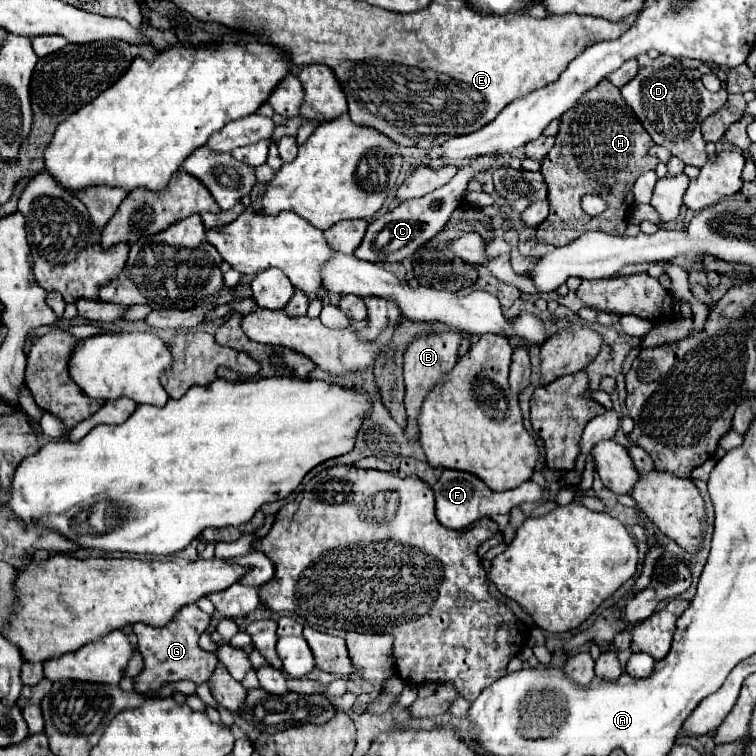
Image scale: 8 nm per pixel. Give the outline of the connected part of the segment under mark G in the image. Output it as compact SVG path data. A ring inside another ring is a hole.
M190 604L178 612L178 618L174 622L168 622L162 628L152 628L146 624L136 624L134 634L138 638L138 652L144 658L144 670L140 674L140 680L148 686L136 686L136 692L148 692L158 690L162 684L168 682L180 682L180 680L192 680L194 684L208 682L210 674L214 672L218 658L212 652L204 652L198 646L200 634L208 628L210 616L202 612L196 604Z

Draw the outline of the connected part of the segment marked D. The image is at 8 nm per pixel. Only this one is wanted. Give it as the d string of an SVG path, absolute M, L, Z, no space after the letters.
M640 54L638 64L638 74L620 88L622 100L630 106L630 110L634 110L644 130L656 144L664 146L686 164L702 168L708 162L708 156L706 142L700 134L700 124L706 116L726 104L728 92L724 88L718 92L706 90L698 74L684 68L680 60L672 56L658 56L656 60L652 60L648 54Z

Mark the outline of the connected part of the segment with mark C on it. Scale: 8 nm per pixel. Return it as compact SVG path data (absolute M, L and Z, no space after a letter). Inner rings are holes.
M484 154L484 156L478 156L472 160L472 164L460 168L456 172L456 176L444 184L442 188L426 194L426 196L420 196L420 198L410 198L410 200L404 200L400 206L396 206L394 210L382 214L378 220L374 220L368 230L366 230L366 236L360 244L360 248L354 252L356 258L360 260L368 260L368 262L400 262L408 256L412 256L420 246L424 246L428 240L432 240L438 232L444 230L450 214L460 206L462 202L462 194L466 192L468 188L468 180L476 178L480 172L484 170L490 170L498 160L502 160L500 154ZM376 234L378 234L378 250L374 248L374 240L376 240Z

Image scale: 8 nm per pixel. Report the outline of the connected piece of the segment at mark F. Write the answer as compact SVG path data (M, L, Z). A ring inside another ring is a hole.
M446 468L438 482L432 486L436 494L436 516L438 520L452 530L462 530L468 528L472 522L480 518L488 518L494 514L508 514L512 508L524 504L524 502L540 502L542 500L542 486L538 486L534 480L526 480L524 484L504 490L504 492L494 492L490 490L478 476L462 470L450 470Z

